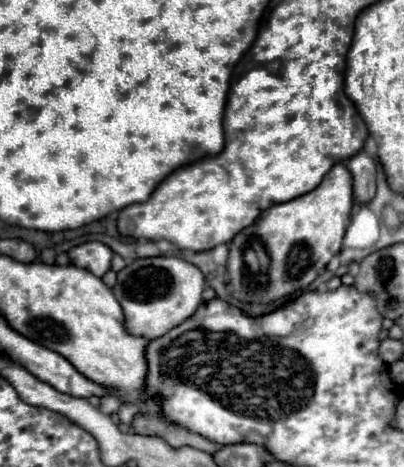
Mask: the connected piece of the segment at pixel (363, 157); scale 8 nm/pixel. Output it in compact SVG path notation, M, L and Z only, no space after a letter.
M360 151L356 157L346 161L346 167L352 173L356 203L358 205L370 203L376 193L376 165L374 165L374 161L364 151Z

